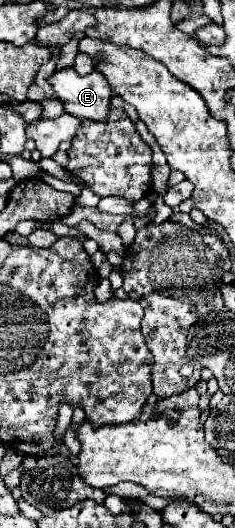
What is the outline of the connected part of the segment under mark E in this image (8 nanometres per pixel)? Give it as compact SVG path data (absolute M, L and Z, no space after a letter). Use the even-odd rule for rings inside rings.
M68 66L56 70L48 78L48 84L64 104L64 112L80 120L104 120L108 116L112 88L98 70L88 76L80 76L74 68Z

